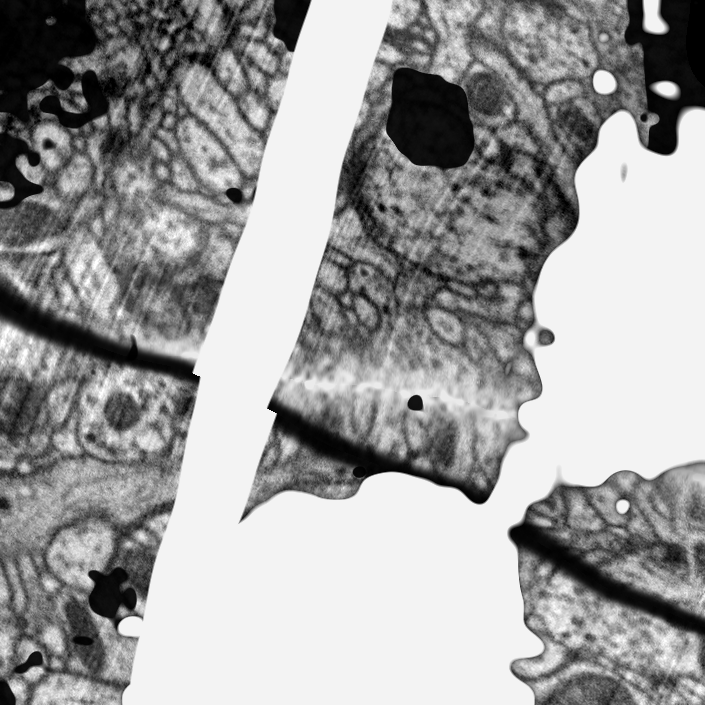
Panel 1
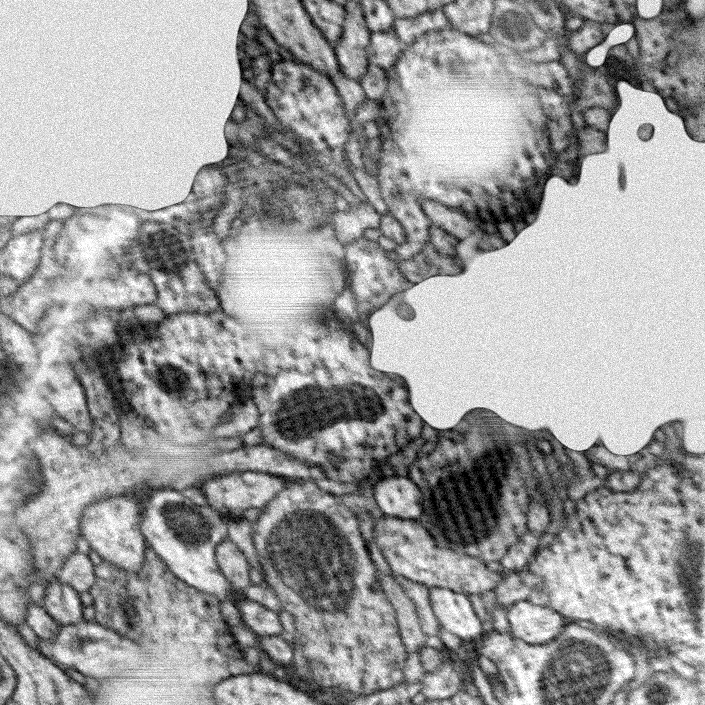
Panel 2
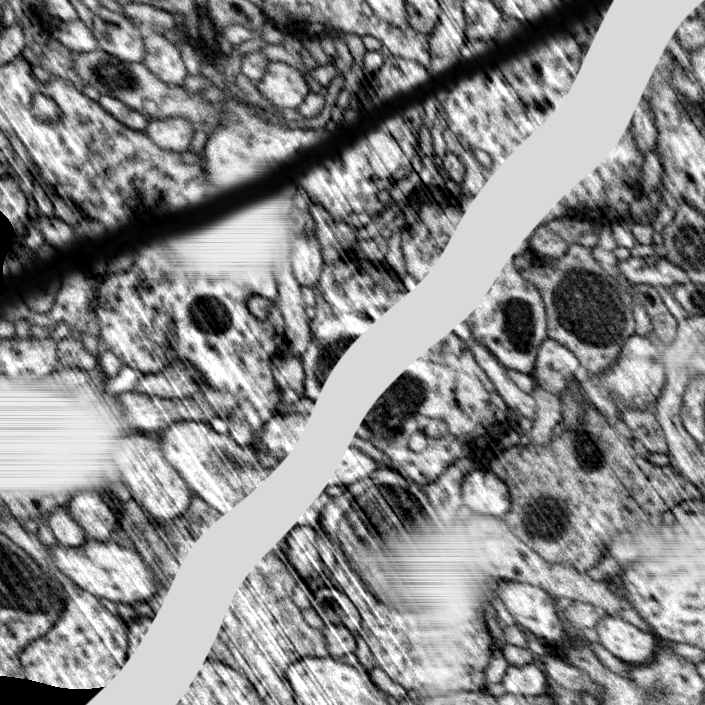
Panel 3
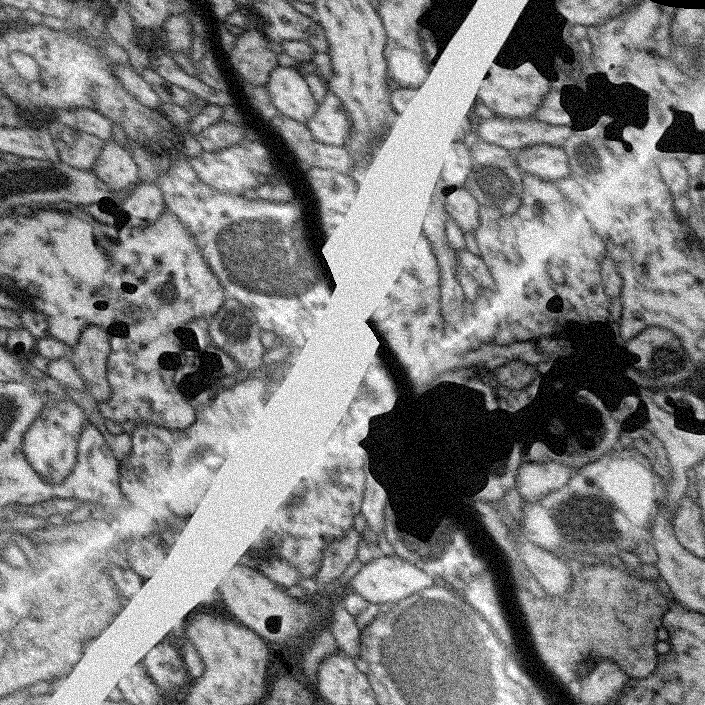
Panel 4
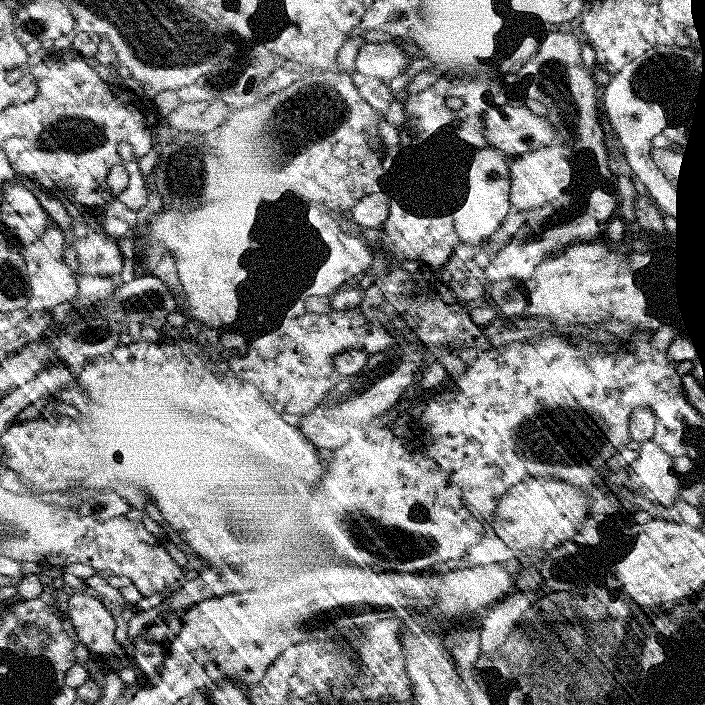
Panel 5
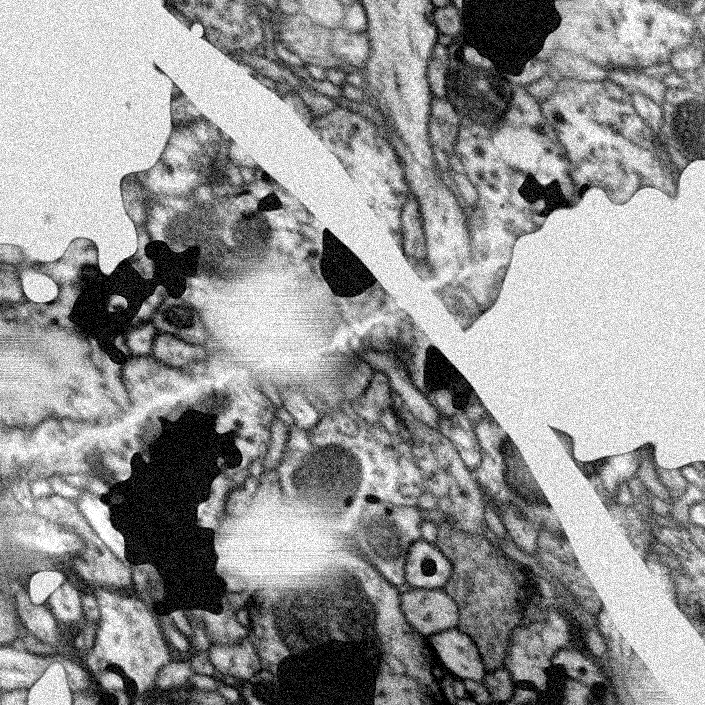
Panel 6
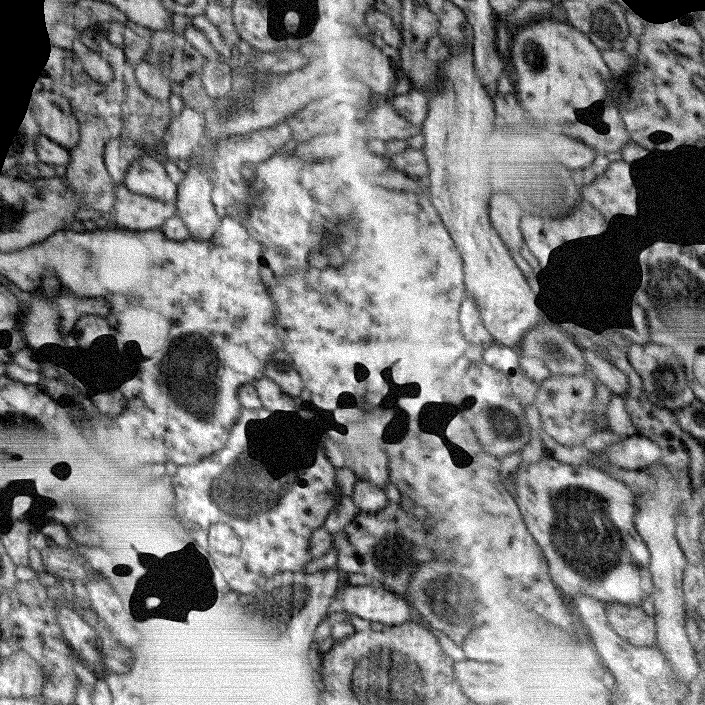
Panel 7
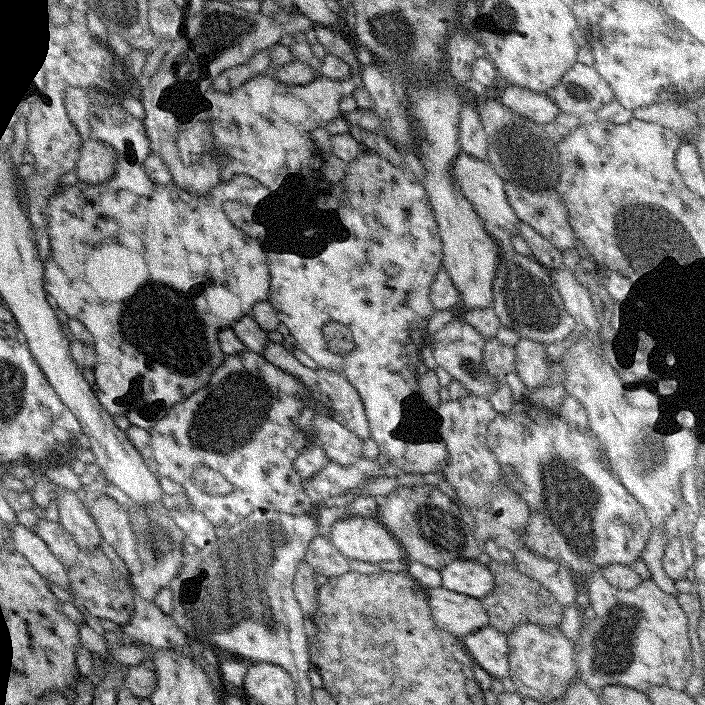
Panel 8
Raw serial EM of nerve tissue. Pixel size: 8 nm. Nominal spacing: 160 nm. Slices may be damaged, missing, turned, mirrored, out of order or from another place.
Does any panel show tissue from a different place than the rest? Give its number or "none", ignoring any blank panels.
5

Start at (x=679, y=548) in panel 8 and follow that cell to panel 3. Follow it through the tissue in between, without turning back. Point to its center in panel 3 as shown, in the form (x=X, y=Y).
(x=693, y=407)

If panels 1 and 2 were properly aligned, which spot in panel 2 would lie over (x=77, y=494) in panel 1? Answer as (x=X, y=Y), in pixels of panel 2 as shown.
(x=125, y=450)

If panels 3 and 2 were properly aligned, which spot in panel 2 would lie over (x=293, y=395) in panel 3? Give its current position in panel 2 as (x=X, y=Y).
(x=243, y=451)

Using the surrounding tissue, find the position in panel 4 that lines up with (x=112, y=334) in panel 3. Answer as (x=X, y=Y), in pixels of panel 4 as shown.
(x=127, y=497)

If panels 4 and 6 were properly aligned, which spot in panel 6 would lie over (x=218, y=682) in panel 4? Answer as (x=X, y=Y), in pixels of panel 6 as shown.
(x=120, y=636)

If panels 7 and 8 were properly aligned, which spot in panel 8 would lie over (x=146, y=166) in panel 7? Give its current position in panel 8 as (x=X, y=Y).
(x=111, y=109)

